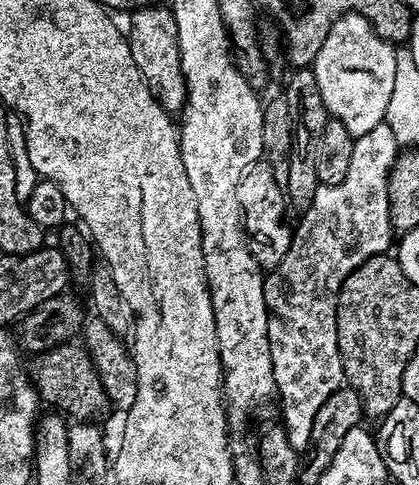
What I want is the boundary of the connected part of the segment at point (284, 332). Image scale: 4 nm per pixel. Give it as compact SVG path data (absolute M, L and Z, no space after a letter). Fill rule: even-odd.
M386 123L355 138L354 155L350 155L350 171L346 171L346 179L342 179L342 183L320 184L316 188L310 207L303 210L301 217L304 218L300 226L295 226L292 242L282 263L265 276L264 298L268 308L268 342L274 383L278 390L278 405L280 401L280 409L284 412L282 427L289 437L290 445L296 450L308 448L310 427L314 427L314 415L318 415L318 407L322 407L332 392L341 388L346 381L338 351L336 322L336 297L340 294L342 283L363 261L379 253L388 253L391 245L393 248L388 174L392 172L401 152L402 147L394 139L394 131L390 131Z

